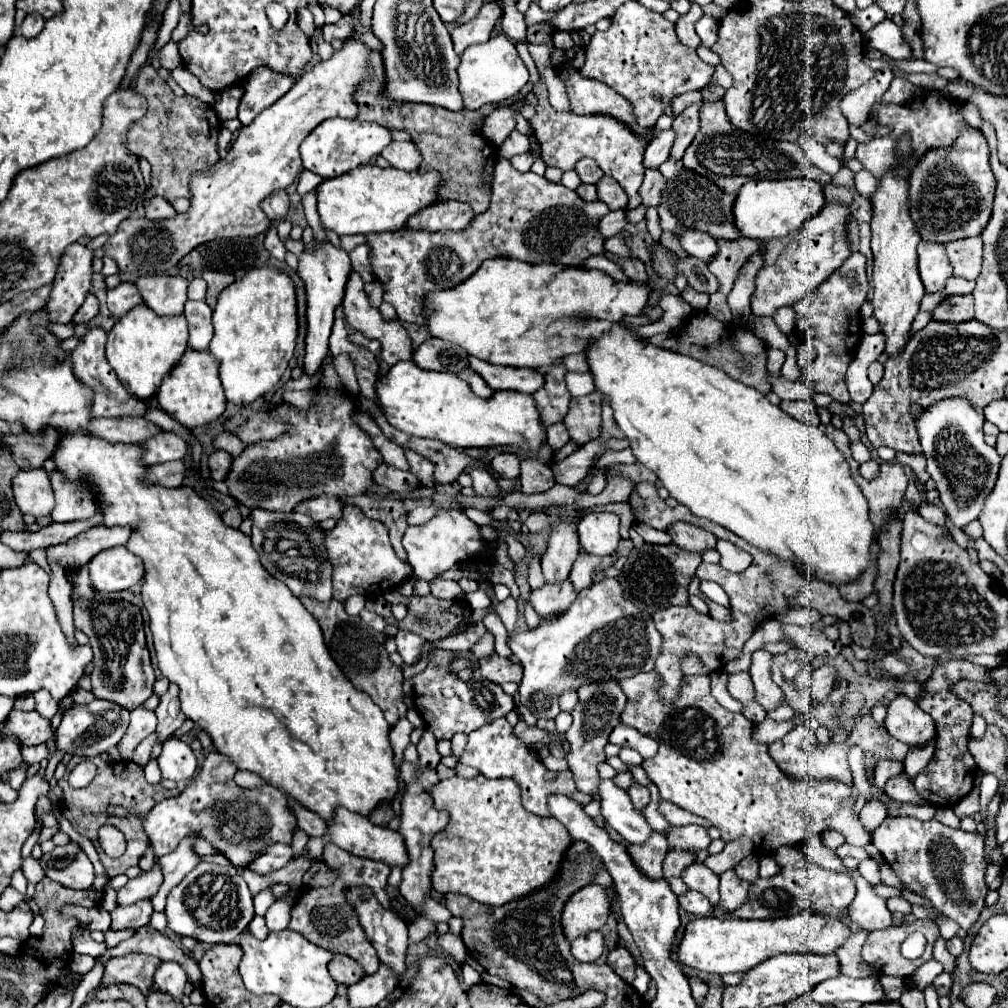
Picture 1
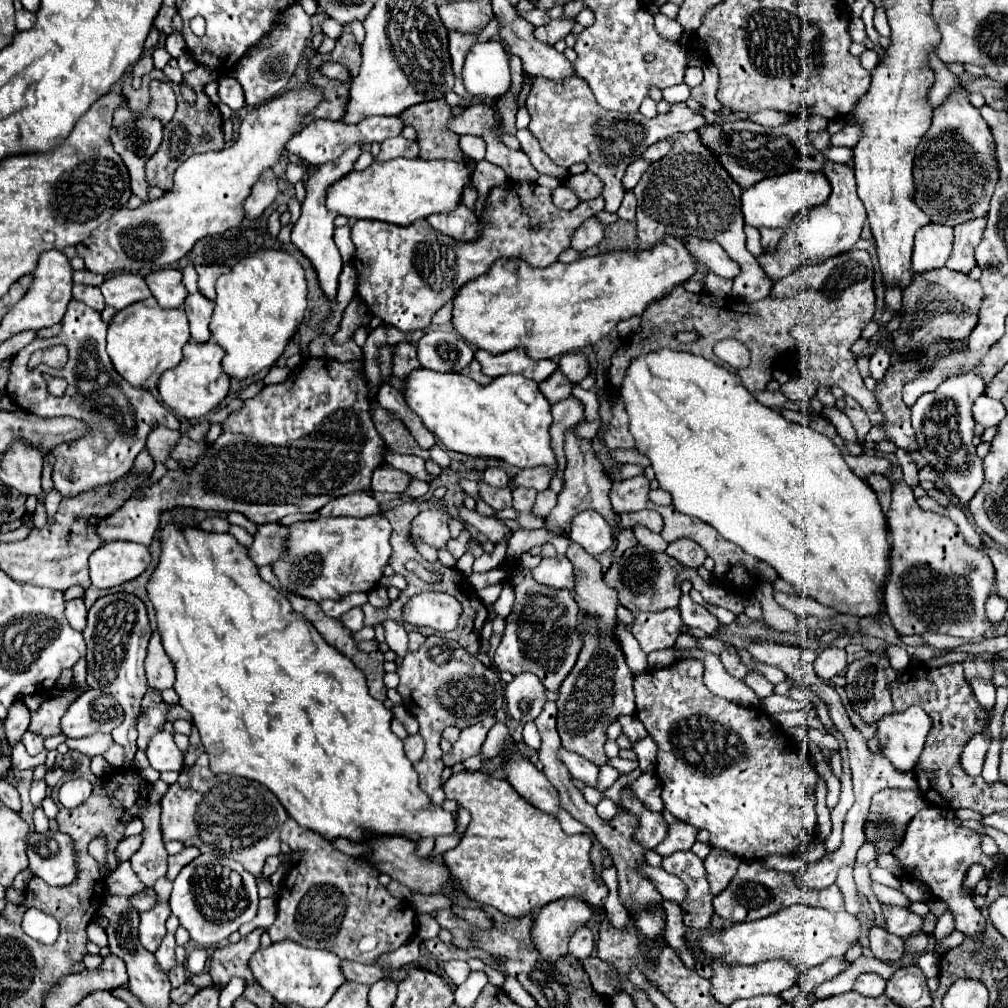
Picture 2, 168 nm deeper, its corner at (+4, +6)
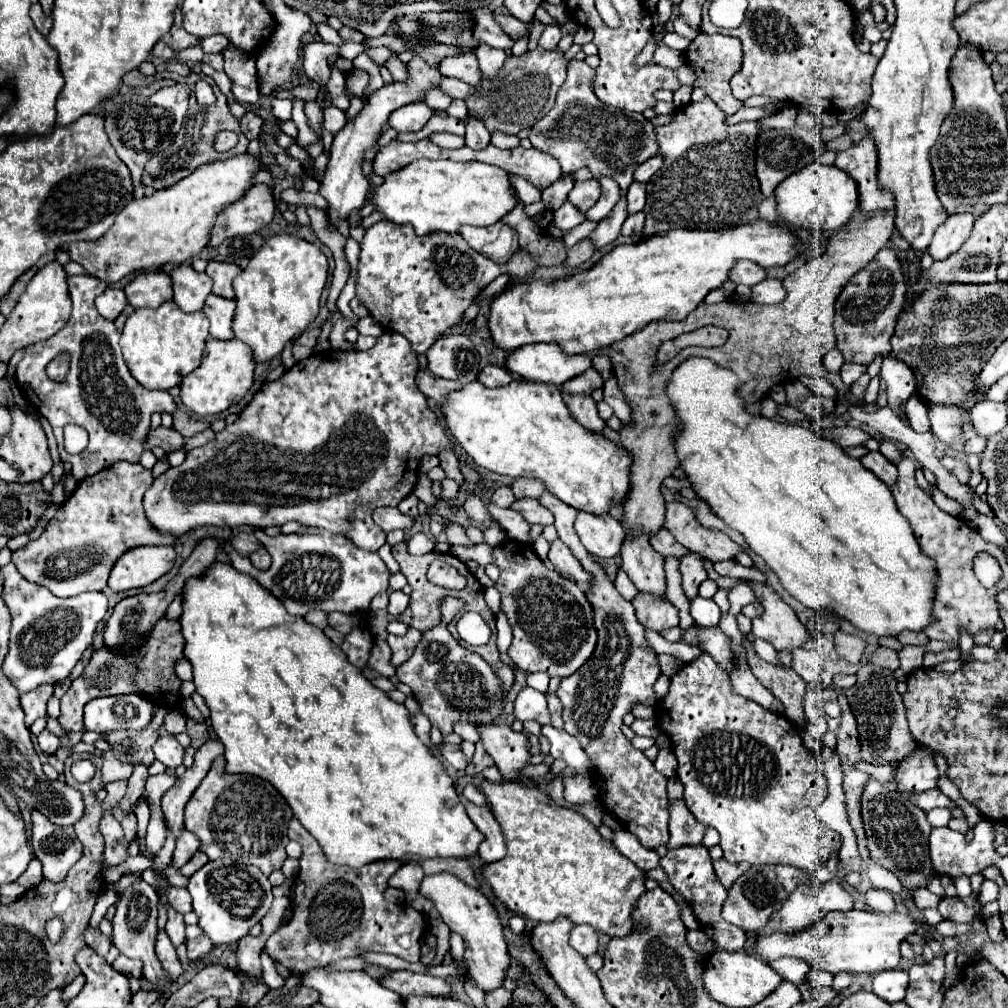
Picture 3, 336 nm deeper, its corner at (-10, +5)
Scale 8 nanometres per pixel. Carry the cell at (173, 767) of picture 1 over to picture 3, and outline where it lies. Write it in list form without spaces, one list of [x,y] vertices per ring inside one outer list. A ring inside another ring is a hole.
[[[160,735],[158,741],[152,745],[154,755],[166,767],[180,767],[184,763],[184,747],[174,739],[174,735]]]

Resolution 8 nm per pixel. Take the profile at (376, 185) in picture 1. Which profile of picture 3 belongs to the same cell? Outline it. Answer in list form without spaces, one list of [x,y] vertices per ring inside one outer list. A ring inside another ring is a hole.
[[[418,159],[396,173],[384,175],[384,183],[370,189],[370,203],[392,223],[410,223],[416,235],[432,231],[458,233],[460,225],[498,223],[512,207],[512,185],[508,174],[482,161],[428,161]]]

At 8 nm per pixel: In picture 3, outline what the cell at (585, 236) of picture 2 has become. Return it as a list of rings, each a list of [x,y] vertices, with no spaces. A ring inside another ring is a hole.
[[[582,239],[574,247],[570,247],[566,265],[580,265],[580,263],[584,263],[584,261],[588,261],[594,255],[594,251],[596,251],[596,247],[592,245],[592,241],[590,239]]]

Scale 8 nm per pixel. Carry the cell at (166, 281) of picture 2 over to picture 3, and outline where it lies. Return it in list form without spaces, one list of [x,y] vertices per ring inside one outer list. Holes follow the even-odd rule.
[[[180,265],[172,273],[172,287],[174,287],[174,303],[186,311],[200,311],[206,297],[212,289],[212,279],[206,273],[194,271],[190,265]]]

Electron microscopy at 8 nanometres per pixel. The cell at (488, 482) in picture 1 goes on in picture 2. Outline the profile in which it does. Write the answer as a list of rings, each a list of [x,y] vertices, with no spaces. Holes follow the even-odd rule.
[[[480,480],[480,496],[494,510],[512,508],[512,490],[510,488],[492,488]]]

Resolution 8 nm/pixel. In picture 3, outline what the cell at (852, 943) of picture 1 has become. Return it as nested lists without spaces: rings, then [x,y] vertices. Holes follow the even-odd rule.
[[[812,969],[812,971],[808,973],[808,981],[810,981],[810,985],[812,985],[814,989],[832,985],[832,979],[834,979],[832,973],[826,973],[826,971],[820,971],[820,969]]]

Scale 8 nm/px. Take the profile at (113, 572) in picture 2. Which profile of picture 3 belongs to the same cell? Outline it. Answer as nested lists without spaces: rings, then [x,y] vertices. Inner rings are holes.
[[[170,545],[134,547],[114,563],[108,577],[108,587],[112,591],[128,591],[150,585],[172,569],[174,559],[176,553]]]

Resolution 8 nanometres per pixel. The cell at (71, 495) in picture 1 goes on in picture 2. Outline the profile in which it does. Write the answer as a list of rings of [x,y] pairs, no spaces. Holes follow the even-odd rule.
[[[72,298],[62,320],[62,330],[58,336],[48,340],[34,340],[26,348],[22,348],[10,366],[10,376],[6,384],[6,394],[26,412],[36,414],[40,418],[56,418],[70,416],[78,418],[88,426],[88,434],[76,438],[72,442],[58,444],[50,454],[56,458],[54,464],[54,488],[62,496],[76,496],[82,490],[94,488],[98,484],[106,484],[110,480],[122,478],[130,472],[134,458],[146,446],[146,438],[150,430],[158,424],[178,430],[178,418],[164,408],[148,390],[138,390],[130,386],[112,366],[110,356],[106,354],[106,324],[100,318],[100,312],[94,312],[80,300]],[[50,344],[64,344],[68,348],[68,362],[62,370],[52,370],[48,366],[38,366],[36,370],[28,370],[28,356],[34,350],[48,348]],[[44,372],[66,378],[66,392],[62,398],[50,396],[46,388]]]

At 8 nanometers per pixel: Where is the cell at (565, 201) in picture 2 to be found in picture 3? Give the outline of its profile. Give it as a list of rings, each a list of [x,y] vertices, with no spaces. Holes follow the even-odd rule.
[[[566,201],[560,209],[554,211],[554,223],[562,229],[562,231],[570,231],[576,225],[580,225],[584,221],[584,213],[580,213],[580,209],[576,209],[576,205],[572,205],[570,201]]]

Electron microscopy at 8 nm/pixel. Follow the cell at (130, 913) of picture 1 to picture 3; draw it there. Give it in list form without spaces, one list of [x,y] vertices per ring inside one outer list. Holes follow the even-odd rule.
[[[168,887],[166,889],[166,897],[168,897],[168,905],[172,909],[176,909],[178,913],[190,913],[192,911],[192,901],[190,901],[190,893],[182,887]]]

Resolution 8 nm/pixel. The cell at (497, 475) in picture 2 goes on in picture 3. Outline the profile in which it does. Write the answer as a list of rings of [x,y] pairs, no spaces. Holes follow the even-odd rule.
[[[502,485],[502,487],[498,487],[498,489],[494,491],[494,495],[492,495],[492,501],[494,501],[498,507],[510,507],[514,499],[516,499],[516,497],[514,497],[510,485]]]

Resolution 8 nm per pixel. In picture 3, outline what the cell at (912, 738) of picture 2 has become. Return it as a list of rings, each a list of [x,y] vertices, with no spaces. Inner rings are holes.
[[[918,745],[896,767],[896,781],[902,793],[932,789],[938,785],[938,777],[934,751],[924,745]]]

